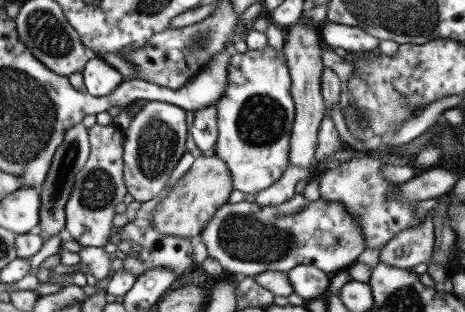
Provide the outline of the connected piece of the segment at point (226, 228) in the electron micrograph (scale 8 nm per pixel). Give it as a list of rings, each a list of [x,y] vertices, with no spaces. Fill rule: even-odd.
[[[295,194],[282,204],[270,206],[258,206],[254,202],[246,201],[233,204],[226,202],[216,209],[212,218],[204,224],[197,239],[204,243],[208,257],[216,260],[222,271],[239,278],[252,277],[265,270],[286,273],[298,264],[314,265],[325,273],[333,275],[353,265],[360,253],[367,248],[360,223],[346,211],[342,203],[320,198],[310,202],[300,194]]]

